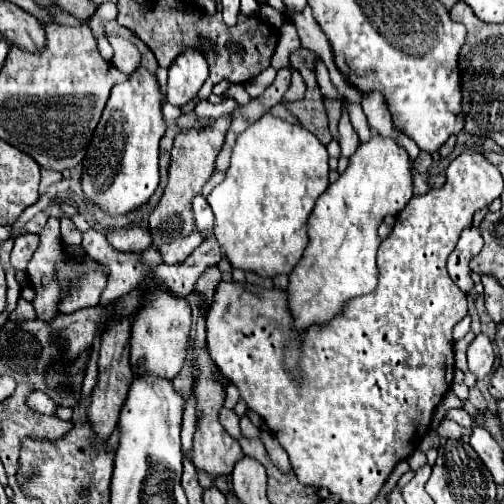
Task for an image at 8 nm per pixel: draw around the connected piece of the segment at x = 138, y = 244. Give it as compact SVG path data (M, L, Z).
M121 228L107 232L107 240L121 252L143 252L151 246L151 232L143 228Z

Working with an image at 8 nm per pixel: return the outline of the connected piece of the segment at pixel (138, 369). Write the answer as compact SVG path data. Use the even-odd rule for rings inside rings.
M161 294L153 306L137 312L131 326L131 370L135 374L155 374L159 378L175 378L185 364L187 346L191 340L191 306L185 298L169 298L169 294Z

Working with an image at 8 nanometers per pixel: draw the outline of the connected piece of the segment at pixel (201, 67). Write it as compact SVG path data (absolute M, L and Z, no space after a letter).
M185 50L185 54L179 54L177 62L169 66L167 102L173 106L185 106L197 96L207 76L209 70L203 54L199 50Z

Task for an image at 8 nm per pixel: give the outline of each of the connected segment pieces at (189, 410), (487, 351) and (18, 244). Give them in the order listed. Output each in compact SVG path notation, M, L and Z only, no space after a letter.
M193 393L189 396L189 401L185 405L185 410L182 418L182 428L181 428L181 443L182 451L186 454L188 451L192 450L193 447L193 436L195 433L195 396Z
M479 334L471 346L467 348L467 362L469 362L469 372L475 374L477 380L483 380L487 374L491 374L493 368L493 346L491 340L485 334Z
M21 234L15 238L15 246L11 252L11 266L15 270L25 270L33 250L37 248L37 234Z

